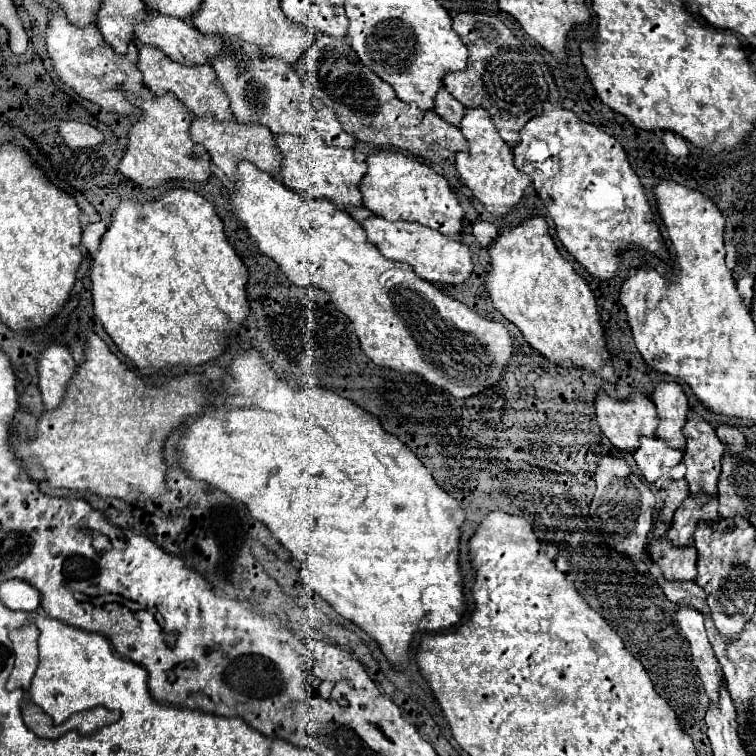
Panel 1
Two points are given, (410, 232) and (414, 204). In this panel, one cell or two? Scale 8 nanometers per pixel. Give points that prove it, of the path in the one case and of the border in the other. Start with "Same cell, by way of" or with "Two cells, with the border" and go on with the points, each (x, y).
Two cells, with the border (385, 219), (388, 221), (420, 223), (421, 226), (425, 225), (430, 227), (430, 229), (438, 231)

